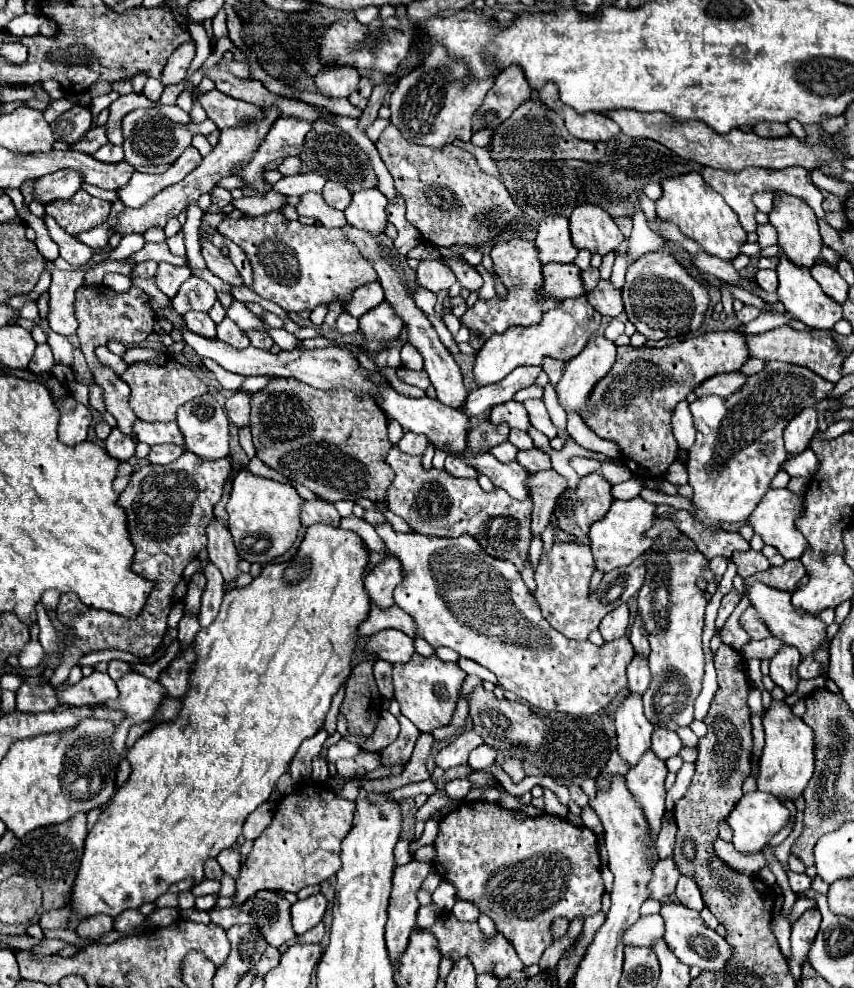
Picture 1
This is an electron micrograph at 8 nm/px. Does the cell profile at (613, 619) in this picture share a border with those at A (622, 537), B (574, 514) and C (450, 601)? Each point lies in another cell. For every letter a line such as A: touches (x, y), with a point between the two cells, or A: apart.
A: apart
B: apart
C: touches (615, 639)

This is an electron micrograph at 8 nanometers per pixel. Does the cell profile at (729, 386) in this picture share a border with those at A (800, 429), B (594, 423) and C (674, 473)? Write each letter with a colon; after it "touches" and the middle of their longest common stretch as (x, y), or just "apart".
A: apart
B: touches (715, 375)
C: apart

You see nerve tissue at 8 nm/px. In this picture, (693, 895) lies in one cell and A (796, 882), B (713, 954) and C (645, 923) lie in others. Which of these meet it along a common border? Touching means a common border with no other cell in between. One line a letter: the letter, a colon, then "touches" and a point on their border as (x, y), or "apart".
A: apart
B: touches (685, 905)
C: apart

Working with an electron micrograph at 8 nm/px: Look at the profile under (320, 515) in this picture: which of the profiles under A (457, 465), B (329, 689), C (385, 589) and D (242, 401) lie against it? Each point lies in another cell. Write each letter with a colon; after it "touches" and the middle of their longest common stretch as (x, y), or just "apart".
A: apart
B: touches (323, 523)
C: apart
D: apart

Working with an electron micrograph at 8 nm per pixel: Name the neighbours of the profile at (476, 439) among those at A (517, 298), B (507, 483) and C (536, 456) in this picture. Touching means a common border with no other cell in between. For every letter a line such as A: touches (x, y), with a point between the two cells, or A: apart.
A: apart
B: touches (477, 451)
C: apart

